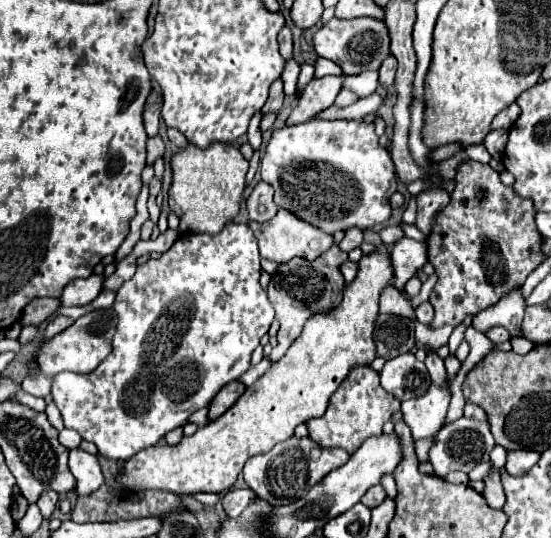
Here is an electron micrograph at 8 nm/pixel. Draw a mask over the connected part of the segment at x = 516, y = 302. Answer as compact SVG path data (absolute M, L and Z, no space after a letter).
M513 290L507 298L501 298L499 304L491 306L491 310L483 310L473 316L472 326L486 332L493 326L505 326L511 338L521 338L521 320L525 312L525 298L521 296L521 290Z

